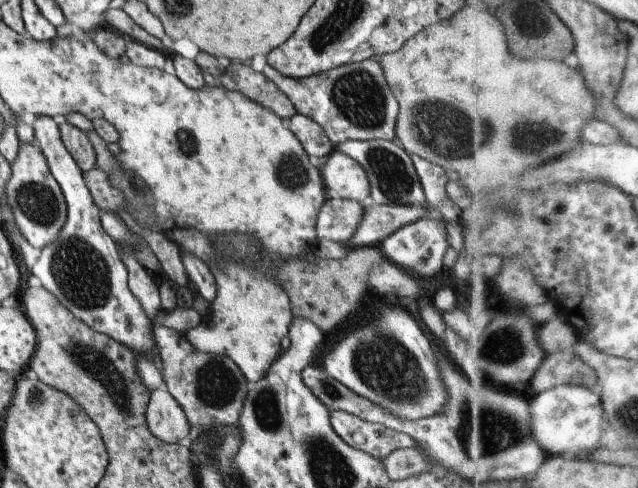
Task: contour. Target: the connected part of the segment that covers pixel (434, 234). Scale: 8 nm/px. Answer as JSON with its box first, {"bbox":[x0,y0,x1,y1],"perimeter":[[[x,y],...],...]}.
{"bbox":[380,215,450,280],"perimeter":[[[435,215],[434,218],[424,217],[410,223],[385,238],[380,244],[381,251],[387,256],[389,262],[406,270],[418,280],[426,276],[434,276],[444,270],[445,259],[450,252],[447,230],[443,220],[440,219],[443,216]]]}

